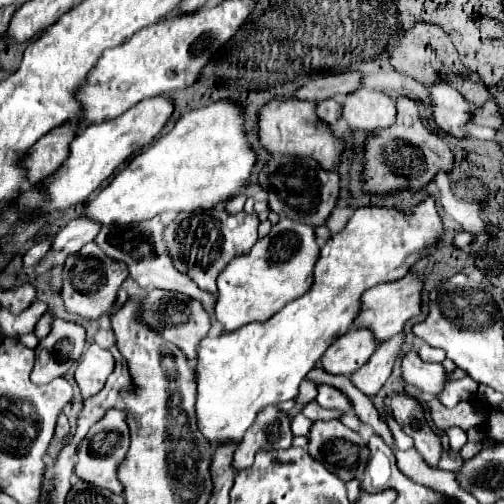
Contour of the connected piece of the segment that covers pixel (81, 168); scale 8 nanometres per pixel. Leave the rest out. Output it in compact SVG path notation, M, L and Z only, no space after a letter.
M155 96L139 102L121 114L119 118L111 118L101 124L91 124L81 130L71 142L71 154L63 162L63 166L47 178L47 194L53 202L53 210L67 210L69 206L87 200L99 186L105 182L117 166L121 166L131 154L149 146L155 136L165 128L171 114L175 110L175 100L165 96Z

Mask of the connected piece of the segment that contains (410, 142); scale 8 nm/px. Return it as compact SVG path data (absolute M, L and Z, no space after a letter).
M407 96L397 98L397 110L399 118L395 126L389 126L387 130L375 130L373 136L365 142L365 190L387 194L397 188L419 188L425 186L437 170L449 172L453 166L453 152L445 144L445 140L431 134L421 118L419 112L421 104L417 100L411 100Z

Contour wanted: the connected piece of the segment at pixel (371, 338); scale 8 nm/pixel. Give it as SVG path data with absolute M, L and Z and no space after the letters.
M353 328L327 348L327 354L323 354L321 362L329 374L351 376L371 358L375 348L377 348L377 338L373 330Z

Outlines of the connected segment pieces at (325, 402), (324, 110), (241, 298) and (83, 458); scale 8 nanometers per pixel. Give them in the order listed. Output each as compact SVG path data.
M321 384L321 386L319 386L317 402L319 402L323 408L335 408L335 410L341 410L341 412L353 410L353 404L351 404L351 400L347 398L347 394L343 394L341 390L337 390L335 386L329 386L329 384Z
M329 98L327 102L319 102L317 104L317 110L319 110L319 116L323 118L323 122L327 124L333 124L337 120L341 120L341 110L343 110L343 104L341 102L331 102L333 98Z
M281 218L269 232L269 236L257 240L257 244L243 258L235 258L217 278L217 306L215 316L233 332L249 322L267 320L279 312L287 302L303 296L313 284L313 268L319 260L319 244L315 230L305 224L297 224L289 218Z
M111 408L99 422L95 422L89 428L89 434L81 442L79 450L79 462L75 466L75 472L81 480L91 482L93 486L107 488L115 494L123 494L123 484L117 478L117 468L125 460L125 454L129 450L129 426L127 426L127 412L121 408Z

